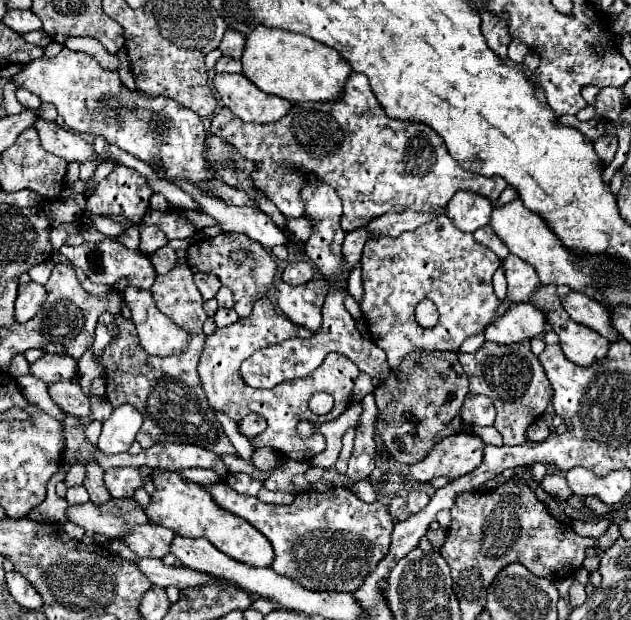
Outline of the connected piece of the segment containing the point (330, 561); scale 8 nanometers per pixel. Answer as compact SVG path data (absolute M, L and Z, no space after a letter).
M214 483L204 487L212 499L226 511L246 519L250 525L254 525L262 535L268 537L268 541L274 547L276 559L272 563L272 569L278 575L284 575L288 579L298 581L302 587L310 591L344 591L352 593L356 587L360 587L364 575L378 563L378 559L384 557L384 551L388 551L390 533L392 533L392 517L388 509L382 503L364 503L360 501L350 489L328 489L324 493L320 491L304 491L298 493L292 505L266 505L258 497L246 497L236 493L226 483Z

